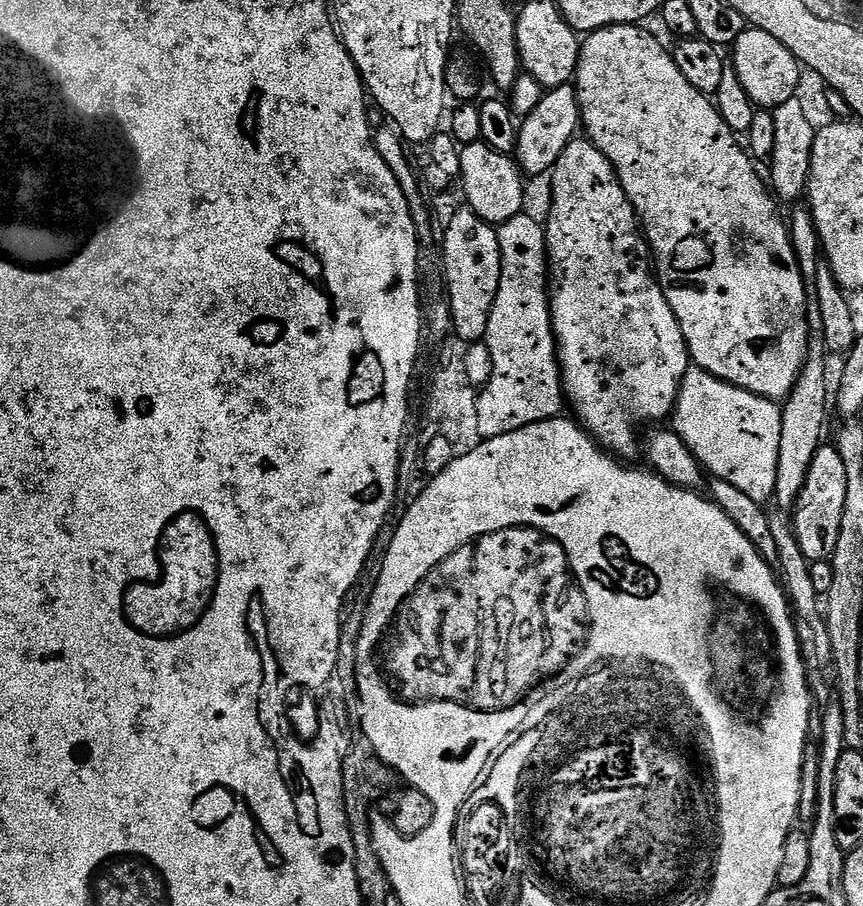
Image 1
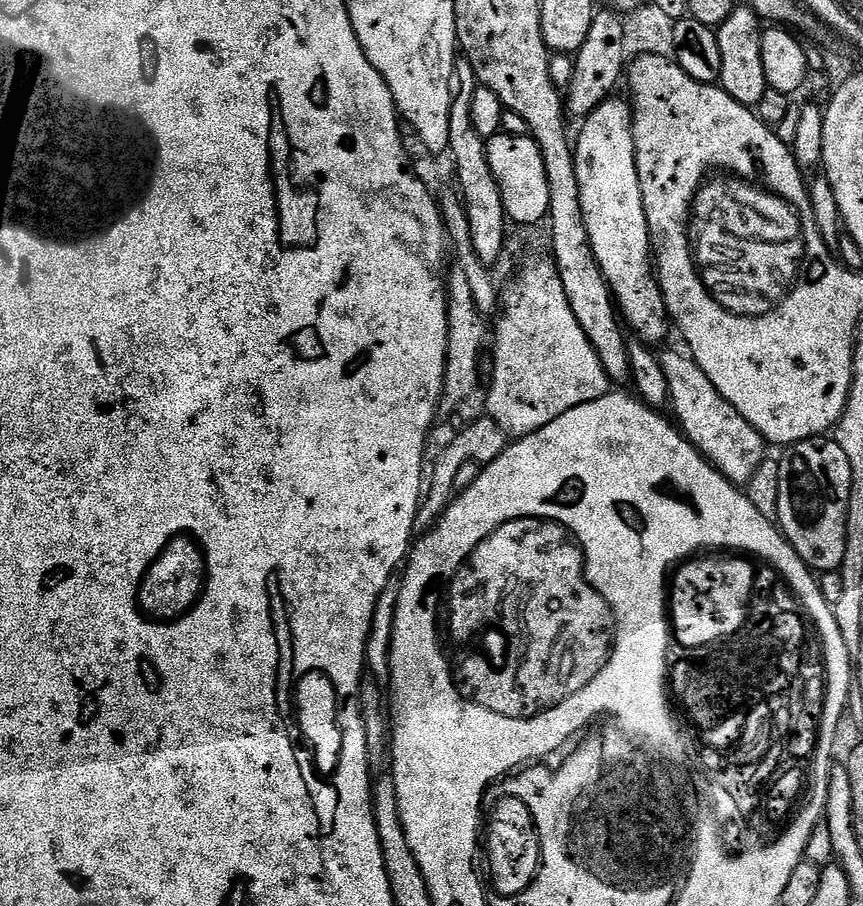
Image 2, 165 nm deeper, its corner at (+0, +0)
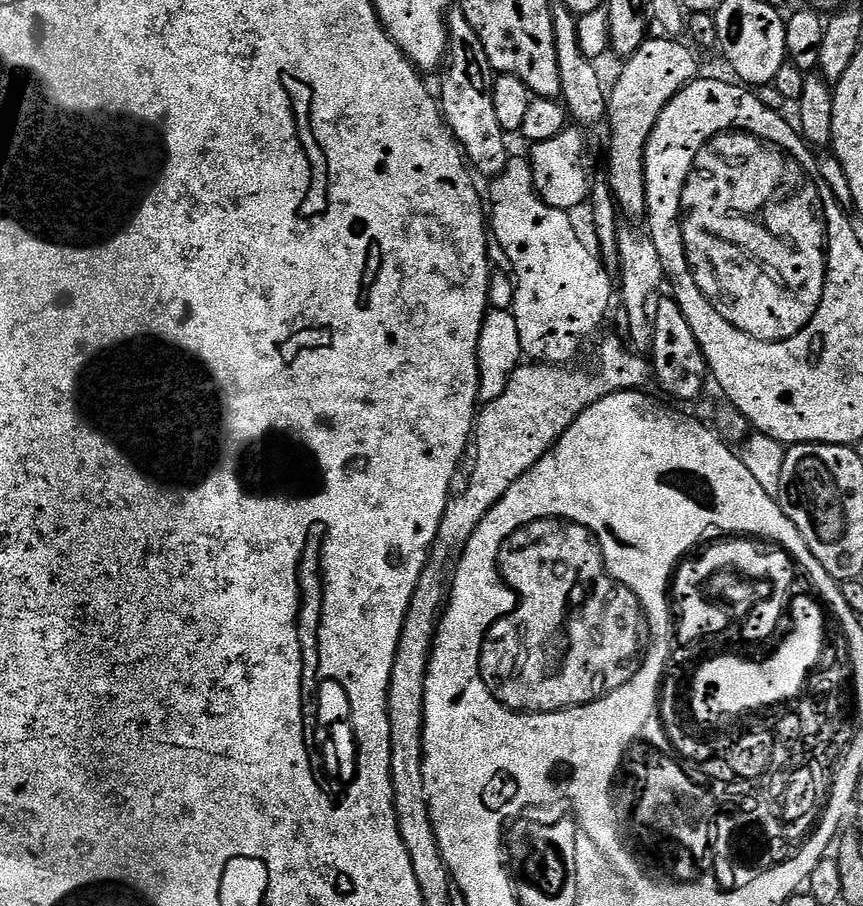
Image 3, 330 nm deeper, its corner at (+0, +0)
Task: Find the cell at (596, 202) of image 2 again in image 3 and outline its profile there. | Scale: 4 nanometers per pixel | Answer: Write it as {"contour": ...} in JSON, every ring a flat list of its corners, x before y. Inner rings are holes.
{"contour":[[676,38,652,39,645,39,644,45,623,61,624,69,607,93,606,127,612,131,612,137,608,140,606,175,617,209,624,216,645,215,650,196,644,185,644,148,662,110,698,76,696,52,687,43,680,44,684,42]]}

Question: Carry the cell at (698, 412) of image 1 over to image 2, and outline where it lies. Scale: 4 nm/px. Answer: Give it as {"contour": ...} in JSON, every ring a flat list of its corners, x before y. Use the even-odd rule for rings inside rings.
{"contour":[[660,352,659,359,665,372,666,382,669,384,670,408,676,411,675,419,678,427,690,443,721,472,727,480,737,486,747,485,749,478,758,470,758,466,766,458,766,441,722,394,706,378,706,374,691,355,679,356,676,352]]}

